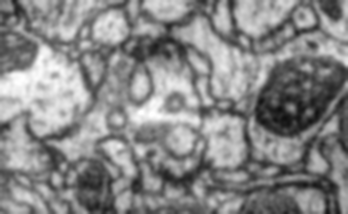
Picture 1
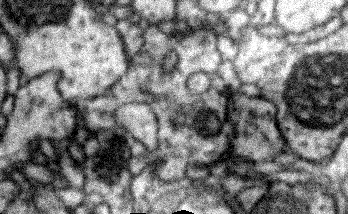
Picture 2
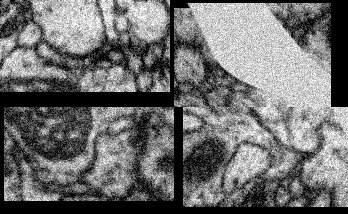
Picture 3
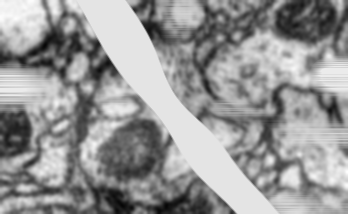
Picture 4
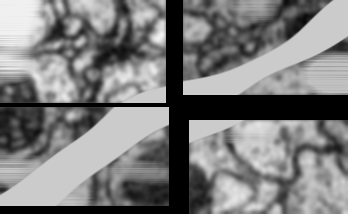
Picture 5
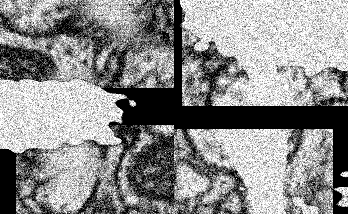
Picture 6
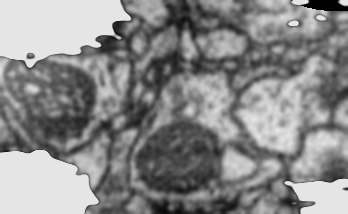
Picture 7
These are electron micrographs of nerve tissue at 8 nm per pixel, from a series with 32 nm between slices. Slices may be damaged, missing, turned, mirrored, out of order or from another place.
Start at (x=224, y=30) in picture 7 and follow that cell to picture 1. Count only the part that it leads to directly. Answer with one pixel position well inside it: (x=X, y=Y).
(x=109, y=28)

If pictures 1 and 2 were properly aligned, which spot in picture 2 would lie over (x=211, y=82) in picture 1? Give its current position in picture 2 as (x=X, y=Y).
(x=235, y=64)

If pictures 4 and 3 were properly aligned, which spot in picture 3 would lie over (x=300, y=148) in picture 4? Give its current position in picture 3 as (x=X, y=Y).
(x=331, y=182)

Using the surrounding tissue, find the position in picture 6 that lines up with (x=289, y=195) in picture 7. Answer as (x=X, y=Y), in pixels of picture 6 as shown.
(x=241, y=211)

